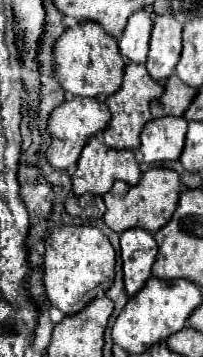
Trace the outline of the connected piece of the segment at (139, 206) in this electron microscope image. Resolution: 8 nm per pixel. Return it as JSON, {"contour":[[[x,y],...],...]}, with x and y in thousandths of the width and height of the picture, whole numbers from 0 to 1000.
{"contour":[[[754,468],[724,485],[704,485],[704,496],[675,518],[576,507],[547,524],[547,535],[507,546],[507,563],[527,580],[507,619],[537,641],[557,641],[576,653],[606,653],[606,647],[655,641],[655,636],[685,636],[685,641],[754,653],[783,636],[803,636],[842,613],[842,602],[862,597],[882,535],[892,535],[882,490],[862,479],[803,473],[803,468]]]}

